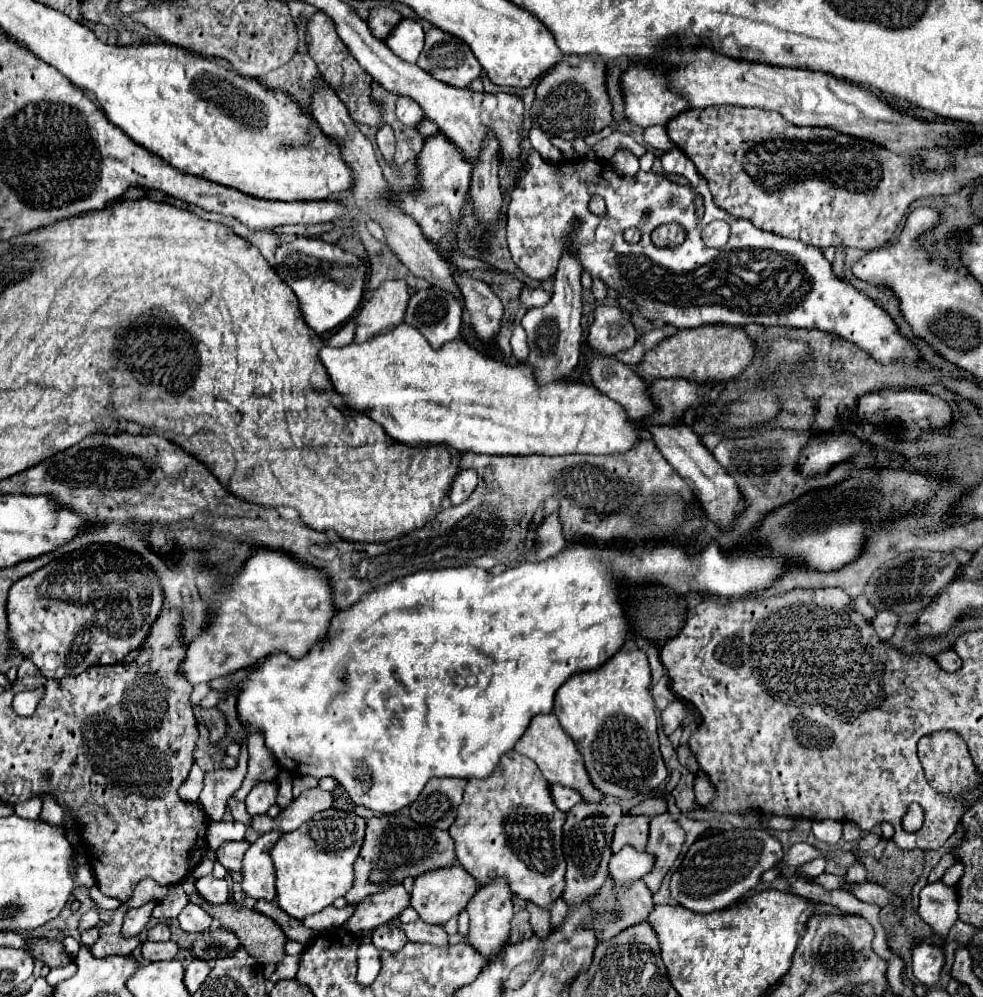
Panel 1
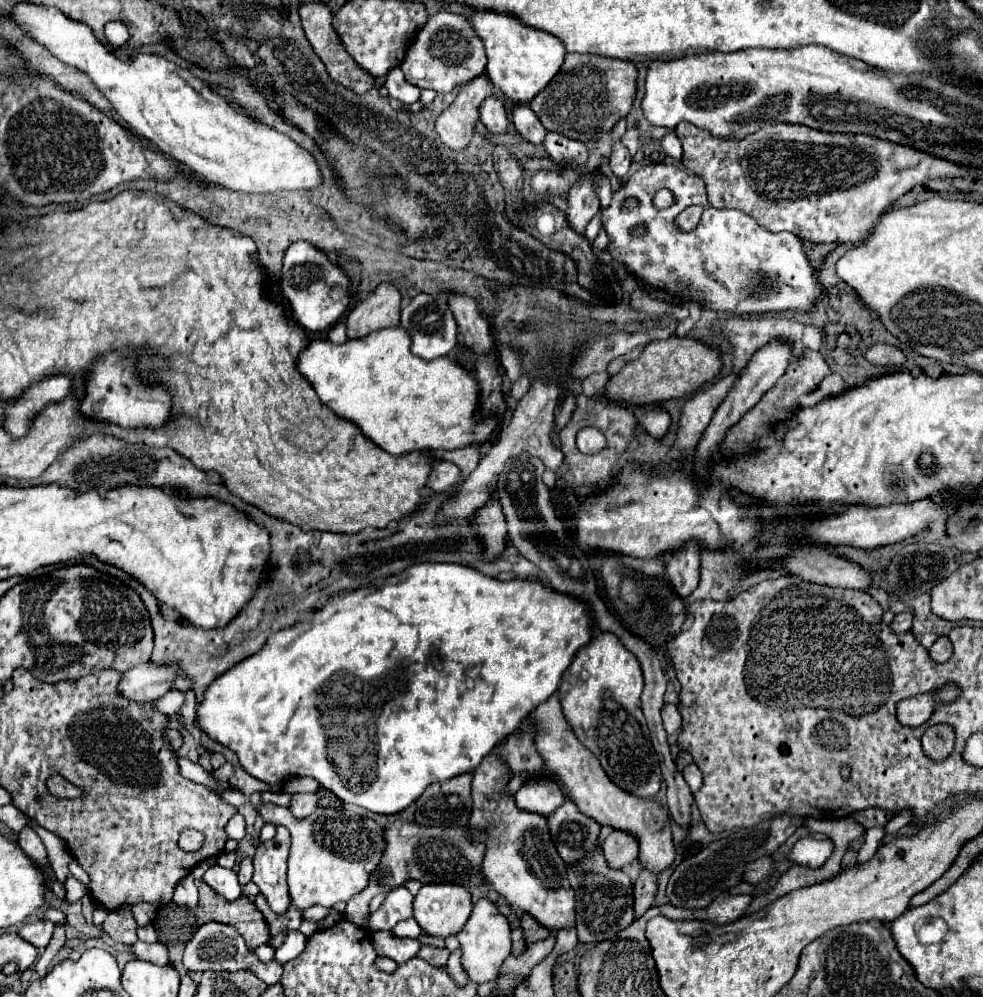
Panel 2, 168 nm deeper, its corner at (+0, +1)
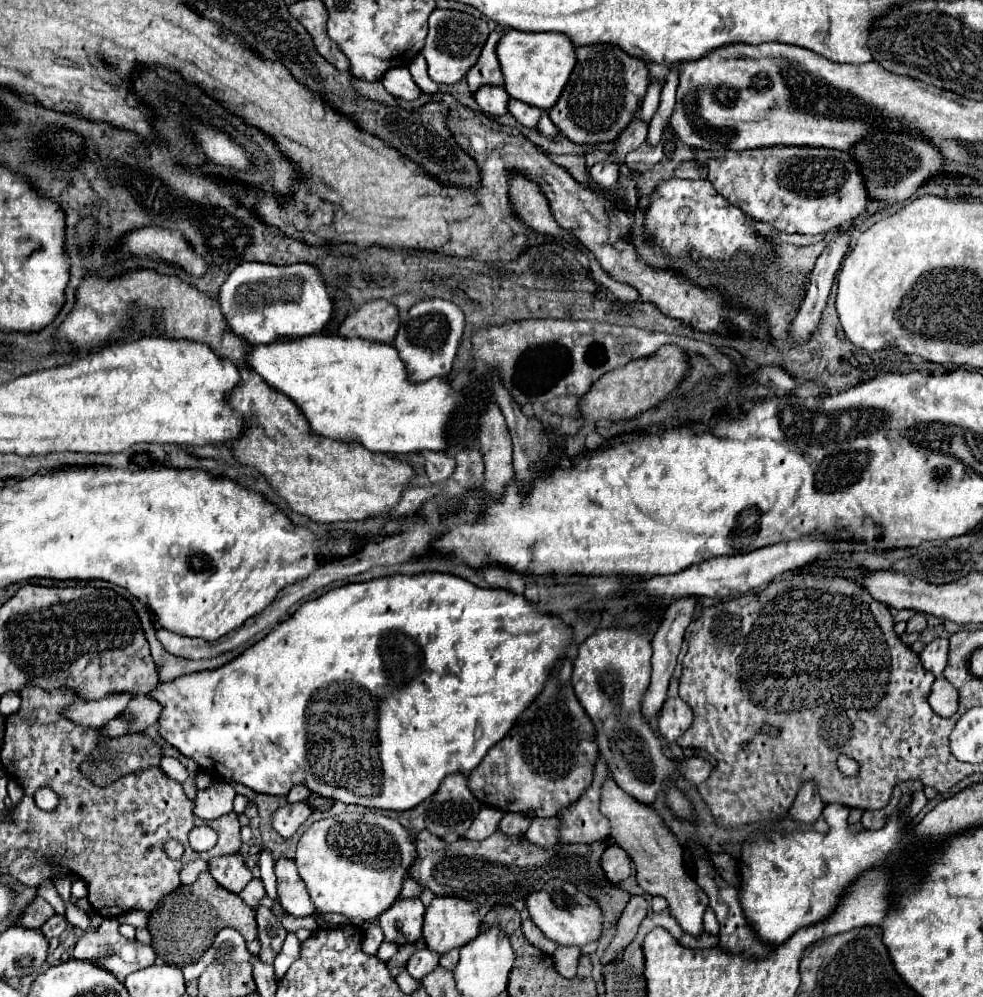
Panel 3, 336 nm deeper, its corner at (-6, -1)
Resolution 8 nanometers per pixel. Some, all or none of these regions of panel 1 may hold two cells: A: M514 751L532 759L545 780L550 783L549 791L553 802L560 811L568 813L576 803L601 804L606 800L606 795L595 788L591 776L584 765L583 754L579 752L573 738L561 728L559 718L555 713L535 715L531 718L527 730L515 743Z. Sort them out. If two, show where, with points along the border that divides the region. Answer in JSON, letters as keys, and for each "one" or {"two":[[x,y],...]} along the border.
{"A":{"two":[[550,785],[557,783],[572,788],[583,801]]}}

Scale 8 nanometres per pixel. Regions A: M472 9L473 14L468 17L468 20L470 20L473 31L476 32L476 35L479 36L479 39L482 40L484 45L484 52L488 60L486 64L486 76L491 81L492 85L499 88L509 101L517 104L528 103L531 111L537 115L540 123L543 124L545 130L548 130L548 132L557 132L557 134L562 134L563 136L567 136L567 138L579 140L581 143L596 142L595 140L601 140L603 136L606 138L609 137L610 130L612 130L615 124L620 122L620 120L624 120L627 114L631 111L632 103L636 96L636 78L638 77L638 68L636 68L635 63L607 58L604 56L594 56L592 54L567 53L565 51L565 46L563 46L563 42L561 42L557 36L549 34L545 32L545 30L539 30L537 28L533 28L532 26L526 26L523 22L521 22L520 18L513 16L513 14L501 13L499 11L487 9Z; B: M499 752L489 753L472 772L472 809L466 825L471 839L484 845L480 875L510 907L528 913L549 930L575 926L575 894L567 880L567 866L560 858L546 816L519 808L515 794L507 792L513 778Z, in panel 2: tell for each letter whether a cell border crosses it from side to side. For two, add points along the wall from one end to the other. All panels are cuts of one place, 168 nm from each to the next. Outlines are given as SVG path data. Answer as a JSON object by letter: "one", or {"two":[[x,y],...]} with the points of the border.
{"A":{"two":[[568,53],[549,82],[527,102]]},"B":"one"}

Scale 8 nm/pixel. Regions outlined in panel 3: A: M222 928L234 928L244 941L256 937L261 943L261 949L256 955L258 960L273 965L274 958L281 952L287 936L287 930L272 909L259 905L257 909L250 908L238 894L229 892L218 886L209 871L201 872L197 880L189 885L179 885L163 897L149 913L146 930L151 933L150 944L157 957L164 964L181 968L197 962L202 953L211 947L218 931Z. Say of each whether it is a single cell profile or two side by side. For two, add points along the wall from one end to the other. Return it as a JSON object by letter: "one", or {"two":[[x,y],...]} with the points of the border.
{"A":{"two":[[255,909],[254,917],[257,936]]}}

